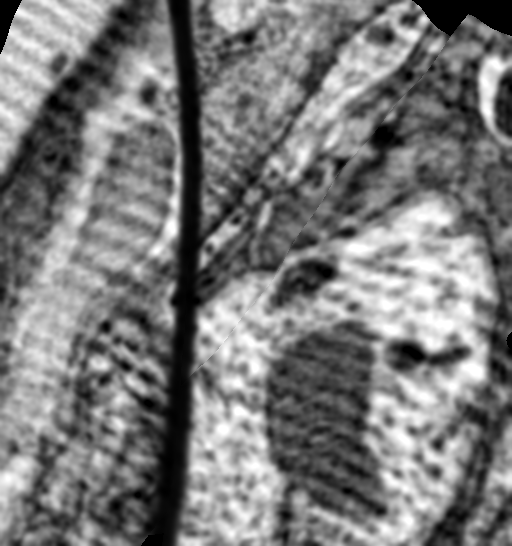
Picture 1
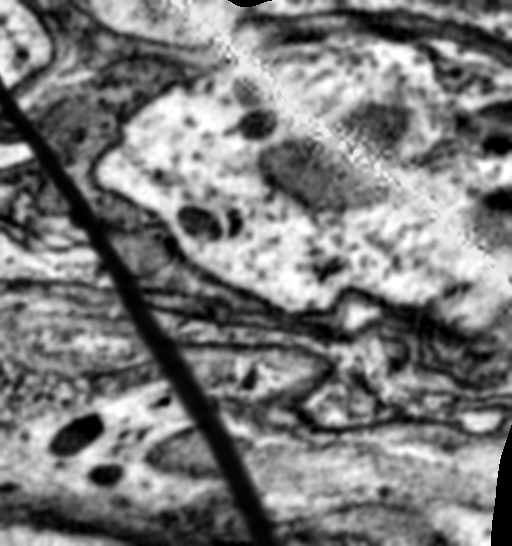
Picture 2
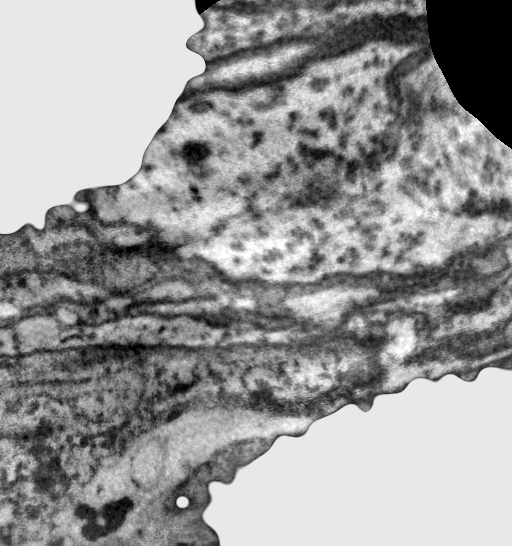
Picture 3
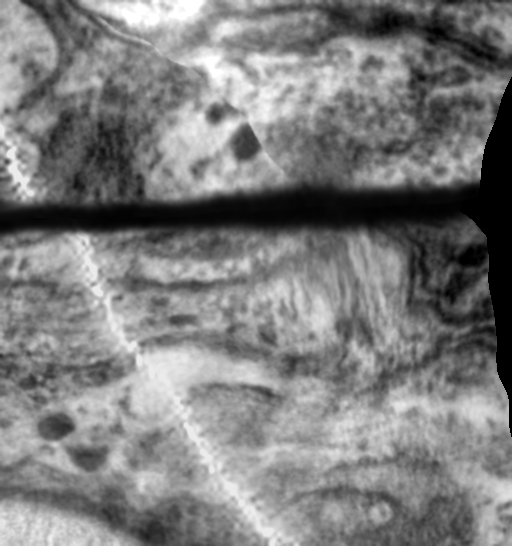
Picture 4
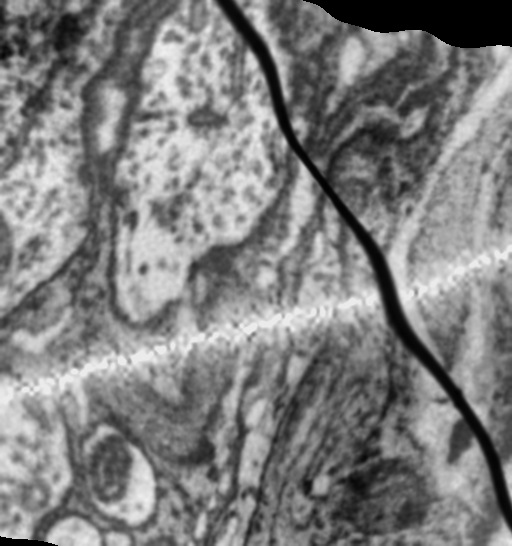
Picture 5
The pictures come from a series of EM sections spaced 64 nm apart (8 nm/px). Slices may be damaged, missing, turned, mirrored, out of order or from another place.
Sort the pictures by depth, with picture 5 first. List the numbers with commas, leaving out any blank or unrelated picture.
5, 3, 4, 2, 1

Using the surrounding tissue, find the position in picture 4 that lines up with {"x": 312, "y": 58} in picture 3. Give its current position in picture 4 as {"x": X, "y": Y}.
{"x": 341, "y": 38}

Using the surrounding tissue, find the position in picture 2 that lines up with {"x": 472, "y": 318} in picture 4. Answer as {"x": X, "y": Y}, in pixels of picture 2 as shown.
{"x": 491, "y": 387}

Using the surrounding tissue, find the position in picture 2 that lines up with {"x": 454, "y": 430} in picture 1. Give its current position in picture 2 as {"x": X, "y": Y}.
{"x": 292, "y": 53}

